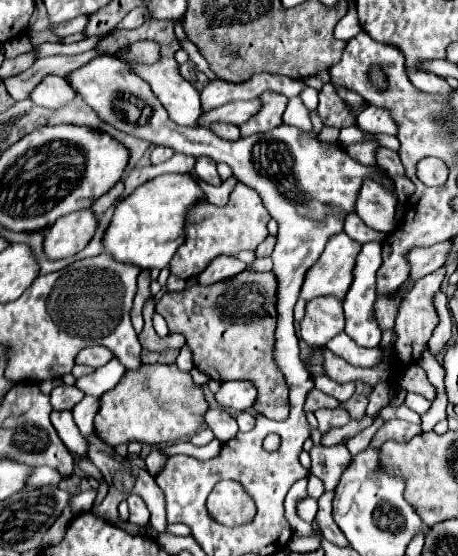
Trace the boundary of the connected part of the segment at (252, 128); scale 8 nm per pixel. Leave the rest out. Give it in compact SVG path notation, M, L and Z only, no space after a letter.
M272 91L264 93L260 99L264 103L262 109L260 109L260 115L254 115L248 123L240 125L242 137L270 131L270 129L274 129L274 127L278 127L282 123L282 113L286 109L288 99L284 95L278 95L278 93L272 93Z

